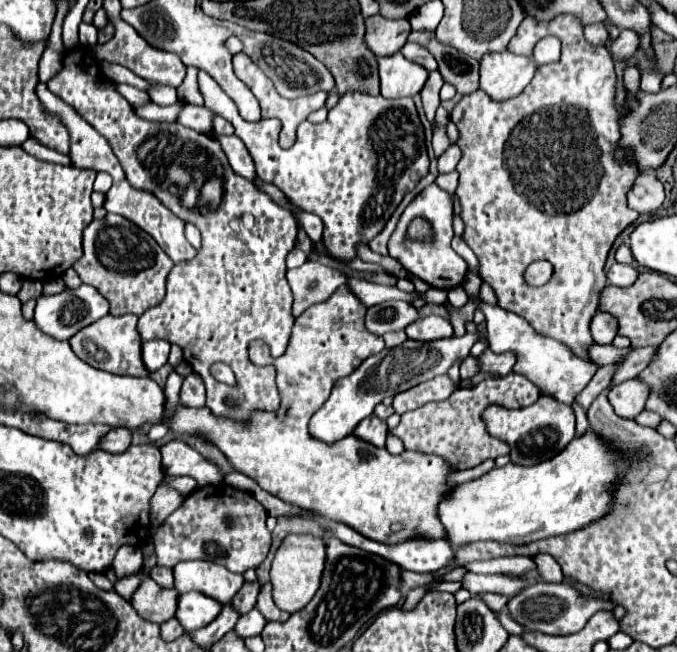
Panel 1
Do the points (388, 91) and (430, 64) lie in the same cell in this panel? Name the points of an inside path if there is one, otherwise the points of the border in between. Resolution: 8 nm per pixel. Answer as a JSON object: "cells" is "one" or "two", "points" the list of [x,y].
{"cells":"two","points":[[400,51],[404,58],[420,64],[429,73]]}

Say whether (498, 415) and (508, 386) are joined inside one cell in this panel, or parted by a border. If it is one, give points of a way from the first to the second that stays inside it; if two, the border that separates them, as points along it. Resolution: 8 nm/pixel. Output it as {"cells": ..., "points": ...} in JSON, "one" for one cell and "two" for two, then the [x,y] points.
{"cells":"two","points":[[505,442],[494,438],[487,431],[483,421],[484,410],[492,404],[502,405],[512,410],[531,405]]}

